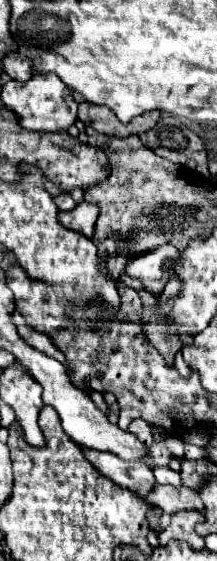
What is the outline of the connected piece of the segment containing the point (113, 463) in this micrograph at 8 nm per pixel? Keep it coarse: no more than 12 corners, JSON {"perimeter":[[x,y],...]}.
{"perimeter":[[83,448],[103,476],[139,496],[155,486],[147,464]]}

